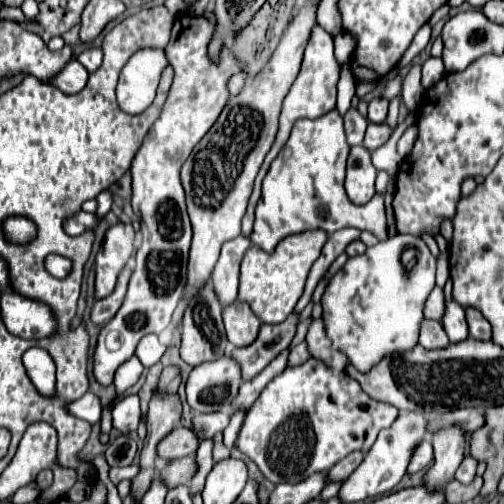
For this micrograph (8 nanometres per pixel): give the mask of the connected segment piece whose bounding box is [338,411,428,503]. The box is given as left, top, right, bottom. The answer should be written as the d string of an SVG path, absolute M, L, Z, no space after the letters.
M400 411L398 421L394 421L392 427L382 429L378 433L374 445L370 447L370 453L364 455L364 461L358 465L358 469L344 481L338 497L344 503L352 503L352 501L362 501L362 499L384 495L384 493L392 491L404 477L410 457L412 457L414 449L420 445L420 441L426 437L426 433L428 433L428 419L424 413Z

